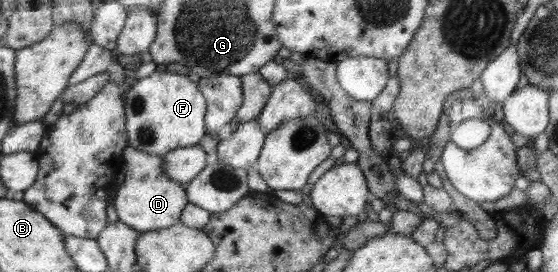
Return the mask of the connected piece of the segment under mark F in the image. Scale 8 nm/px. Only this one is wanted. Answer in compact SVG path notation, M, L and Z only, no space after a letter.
M158 69L151 75L137 80L124 97L124 111L128 144L135 150L147 154L163 156L178 147L197 145L206 134L204 125L205 97L199 90L198 84L191 81L187 74L181 74L181 72L165 72L165 70Z

